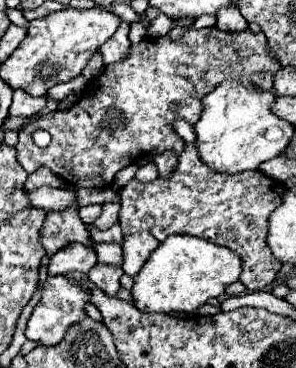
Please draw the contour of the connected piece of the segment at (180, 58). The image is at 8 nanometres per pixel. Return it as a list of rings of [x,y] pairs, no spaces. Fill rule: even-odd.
[[[183,18],[183,19],[173,19],[171,28],[173,29],[176,26],[184,26],[187,27],[188,30],[180,39],[170,39],[168,35],[164,35],[164,37],[156,37],[156,39],[152,39],[152,41],[140,41],[138,45],[132,45],[130,47],[130,57],[126,57],[126,61],[118,61],[118,65],[106,65],[104,67],[104,71],[100,73],[100,75],[96,75],[92,81],[90,81],[90,85],[86,85],[84,87],[84,91],[80,93],[80,97],[78,97],[78,101],[70,107],[70,109],[66,109],[66,111],[54,111],[54,113],[48,113],[48,115],[44,115],[44,117],[40,117],[38,121],[34,121],[34,123],[30,123],[22,133],[20,133],[20,141],[18,141],[18,145],[16,145],[16,157],[18,157],[18,163],[24,167],[24,171],[26,173],[34,173],[38,167],[48,167],[54,175],[58,175],[60,179],[64,179],[68,185],[72,185],[72,187],[90,187],[90,189],[100,189],[100,187],[110,187],[112,185],[112,179],[114,179],[114,175],[120,171],[120,169],[124,169],[126,165],[130,165],[130,163],[134,163],[134,161],[138,161],[138,157],[140,155],[144,155],[144,153],[152,153],[152,151],[156,151],[156,153],[162,153],[162,151],[166,151],[166,149],[172,149],[176,155],[178,153],[182,153],[182,147],[184,147],[184,141],[172,131],[172,121],[176,121],[176,119],[184,119],[184,121],[188,121],[188,123],[196,123],[198,121],[198,117],[200,117],[200,111],[202,111],[202,99],[206,97],[206,93],[210,93],[220,81],[226,81],[226,79],[238,79],[238,81],[243,81],[244,86],[248,85],[256,85],[258,89],[272,89],[272,83],[274,83],[274,73],[280,69],[280,65],[278,65],[278,61],[276,59],[272,59],[270,55],[268,55],[268,51],[266,51],[266,37],[262,35],[262,33],[250,33],[248,29],[246,31],[220,31],[218,27],[212,27],[212,29],[194,29],[192,28],[192,23],[195,18]],[[36,129],[46,129],[50,135],[52,135],[52,141],[50,141],[50,145],[48,147],[38,147],[34,141],[32,141],[32,133],[36,131]]]

